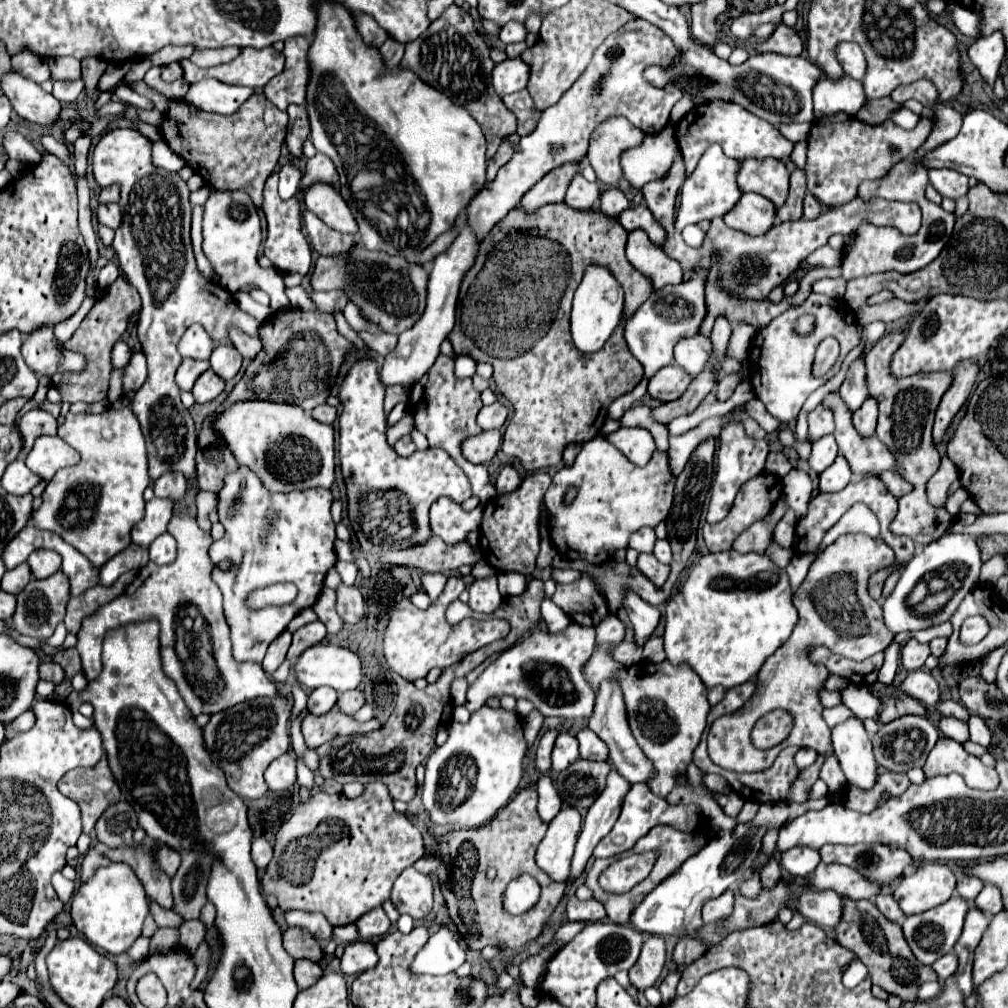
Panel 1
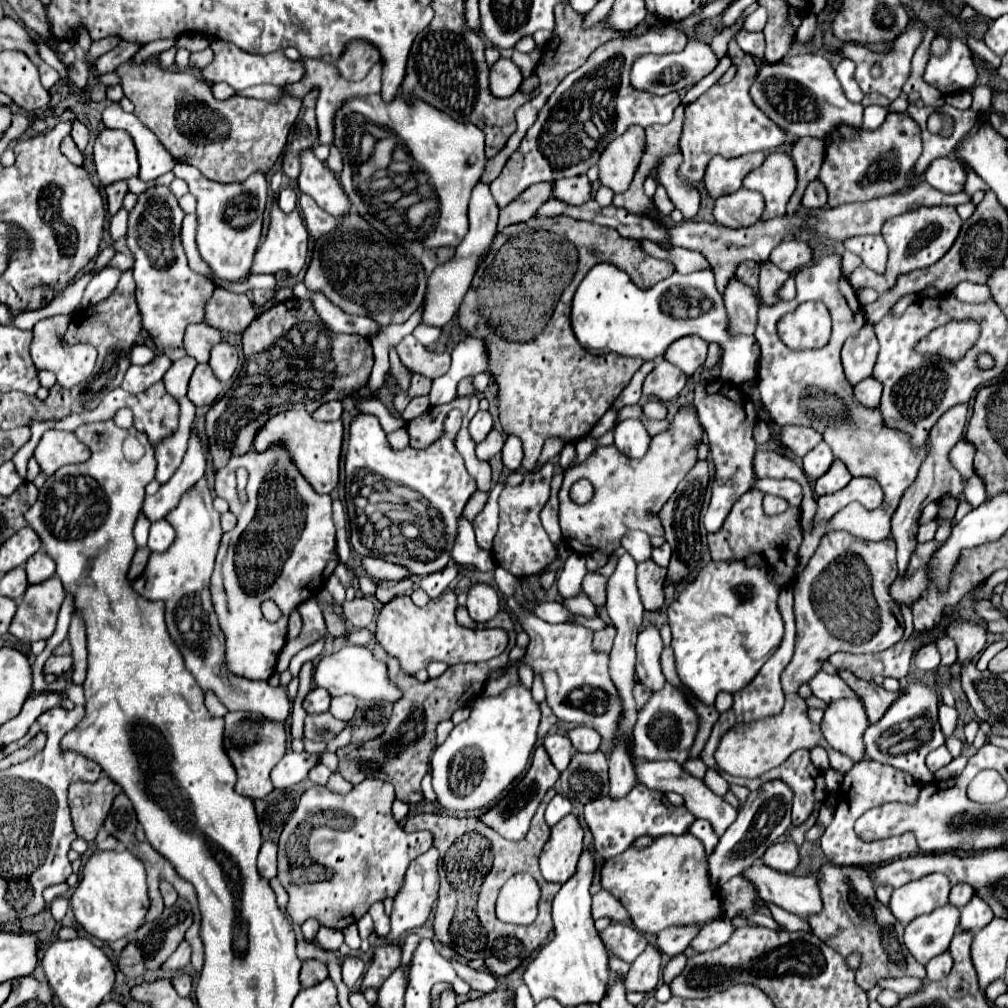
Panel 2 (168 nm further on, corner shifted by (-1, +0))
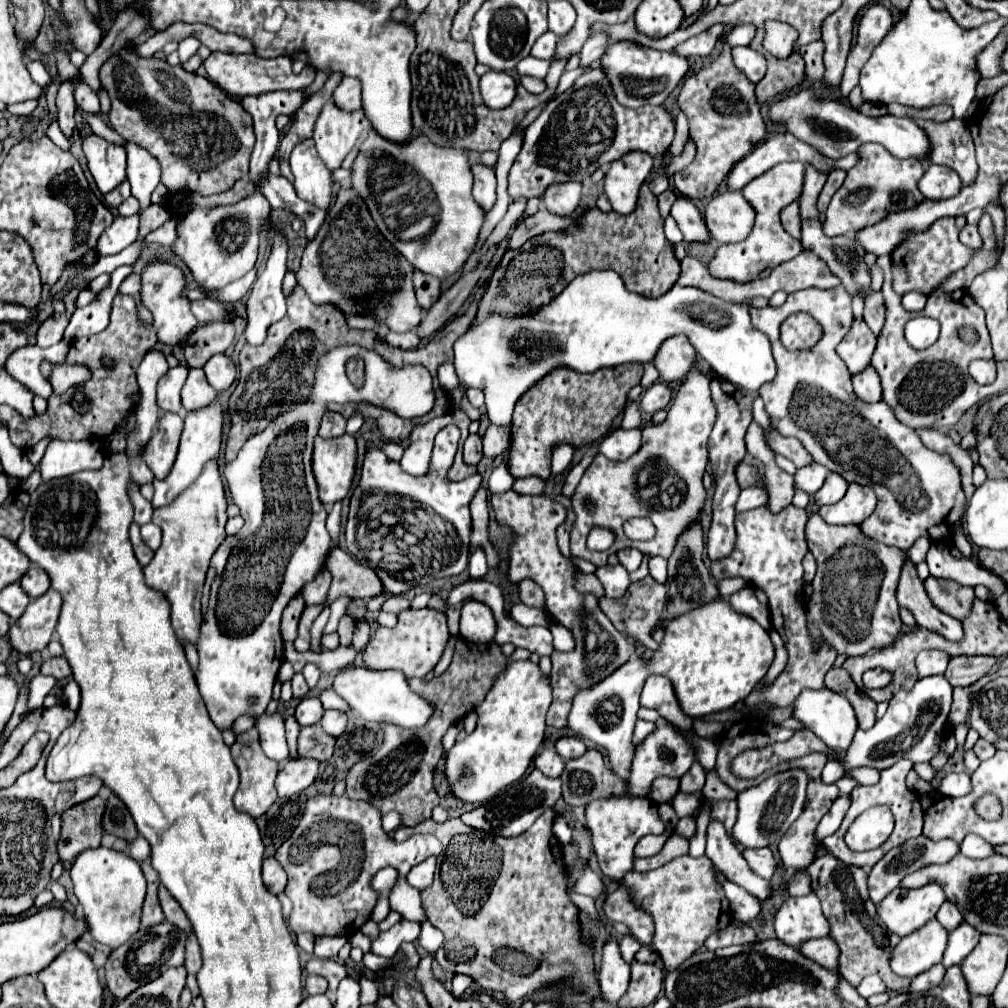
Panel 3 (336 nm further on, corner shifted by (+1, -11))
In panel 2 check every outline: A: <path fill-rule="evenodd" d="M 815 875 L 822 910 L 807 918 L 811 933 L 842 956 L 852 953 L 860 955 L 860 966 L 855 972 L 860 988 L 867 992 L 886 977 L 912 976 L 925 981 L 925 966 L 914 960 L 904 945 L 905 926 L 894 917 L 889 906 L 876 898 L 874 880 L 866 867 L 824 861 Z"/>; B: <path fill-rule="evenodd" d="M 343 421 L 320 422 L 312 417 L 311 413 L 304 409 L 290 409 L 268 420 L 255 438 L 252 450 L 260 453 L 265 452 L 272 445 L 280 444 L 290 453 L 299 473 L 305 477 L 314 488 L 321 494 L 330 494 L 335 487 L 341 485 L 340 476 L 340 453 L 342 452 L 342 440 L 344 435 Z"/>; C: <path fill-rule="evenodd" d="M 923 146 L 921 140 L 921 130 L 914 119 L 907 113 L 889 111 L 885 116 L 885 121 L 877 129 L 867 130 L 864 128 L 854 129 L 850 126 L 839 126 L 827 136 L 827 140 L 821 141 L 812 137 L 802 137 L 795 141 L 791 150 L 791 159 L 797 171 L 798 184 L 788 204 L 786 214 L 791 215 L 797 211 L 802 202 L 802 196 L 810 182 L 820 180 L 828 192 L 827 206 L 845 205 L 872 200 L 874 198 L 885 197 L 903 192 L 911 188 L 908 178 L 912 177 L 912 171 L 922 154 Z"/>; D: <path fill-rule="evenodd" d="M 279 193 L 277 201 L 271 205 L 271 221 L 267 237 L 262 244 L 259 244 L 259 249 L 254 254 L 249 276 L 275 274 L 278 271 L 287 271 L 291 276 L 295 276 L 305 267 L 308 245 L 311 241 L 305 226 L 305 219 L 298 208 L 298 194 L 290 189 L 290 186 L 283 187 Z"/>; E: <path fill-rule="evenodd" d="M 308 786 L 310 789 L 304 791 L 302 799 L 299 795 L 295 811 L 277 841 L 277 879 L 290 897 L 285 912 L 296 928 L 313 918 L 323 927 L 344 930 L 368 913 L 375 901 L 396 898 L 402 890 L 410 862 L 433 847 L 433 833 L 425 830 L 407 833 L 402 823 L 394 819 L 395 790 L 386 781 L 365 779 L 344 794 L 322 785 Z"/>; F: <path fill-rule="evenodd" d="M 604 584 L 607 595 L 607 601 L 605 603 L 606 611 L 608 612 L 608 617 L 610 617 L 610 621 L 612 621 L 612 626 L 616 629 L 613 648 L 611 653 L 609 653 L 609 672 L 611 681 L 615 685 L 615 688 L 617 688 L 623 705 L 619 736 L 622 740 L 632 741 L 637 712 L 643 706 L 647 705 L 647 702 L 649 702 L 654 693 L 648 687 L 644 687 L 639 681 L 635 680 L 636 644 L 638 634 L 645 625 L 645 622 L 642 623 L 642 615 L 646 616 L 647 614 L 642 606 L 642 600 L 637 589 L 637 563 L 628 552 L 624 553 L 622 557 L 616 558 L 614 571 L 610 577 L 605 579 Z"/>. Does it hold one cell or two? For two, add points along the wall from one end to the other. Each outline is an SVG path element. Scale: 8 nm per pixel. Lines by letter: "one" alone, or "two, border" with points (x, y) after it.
A: one
B: one
C: two, border (825, 141), (822, 160), (817, 179)
D: two, border (276, 201), (279, 208), (286, 213), (297, 207)
E: one
F: two, border (636, 681), (632, 690), (634, 710), (636, 712)

